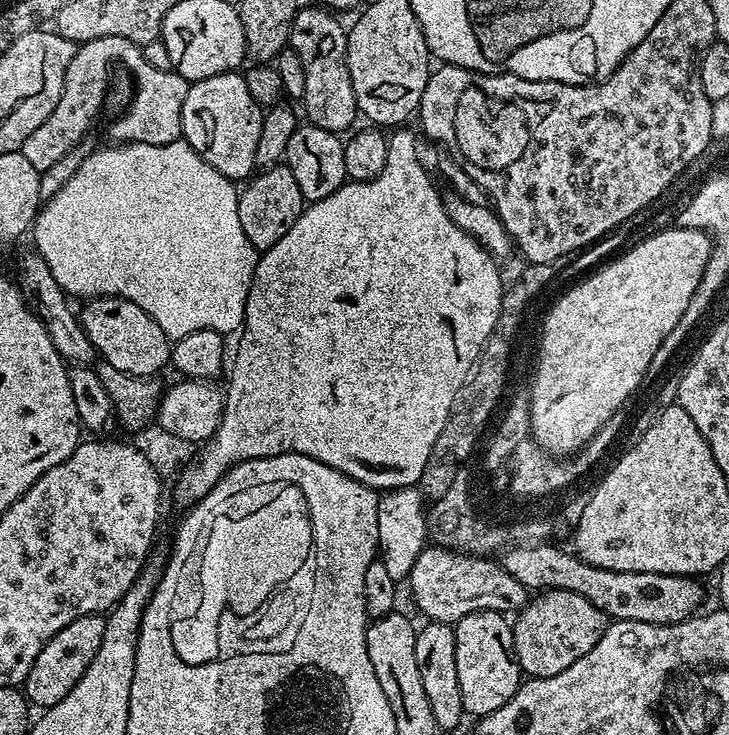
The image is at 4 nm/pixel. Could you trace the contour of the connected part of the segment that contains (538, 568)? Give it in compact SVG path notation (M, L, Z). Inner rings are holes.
M552 542L529 543L523 546L515 546L503 553L502 563L504 569L522 586L529 590L566 590L574 594L582 594L586 602L598 606L611 617L612 620L629 620L630 622L650 622L651 624L677 624L683 620L697 615L700 603L704 600L704 592L700 589L701 581L690 576L671 576L670 574L654 574L653 572L615 572L614 570L602 570L593 564L587 564L581 560L575 551L567 552L564 548L555 548Z

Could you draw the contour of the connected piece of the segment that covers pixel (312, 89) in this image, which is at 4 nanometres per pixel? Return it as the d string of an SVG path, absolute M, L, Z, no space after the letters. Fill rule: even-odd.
M320 6L301 7L292 20L288 42L298 54L298 58L302 58L302 70L306 74L302 107L308 115L305 116L307 123L318 126L322 130L344 134L353 127L351 124L358 120L358 113L354 86L350 86L350 70L346 66L348 33L345 25L340 25L332 16L335 15L331 11Z

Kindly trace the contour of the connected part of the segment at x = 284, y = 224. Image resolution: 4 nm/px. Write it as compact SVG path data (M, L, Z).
M286 166L257 171L239 189L238 195L238 218L242 222L242 230L258 250L274 246L274 242L278 242L278 238L298 222L306 207L302 190L298 190L298 182L294 182L294 174L290 174Z

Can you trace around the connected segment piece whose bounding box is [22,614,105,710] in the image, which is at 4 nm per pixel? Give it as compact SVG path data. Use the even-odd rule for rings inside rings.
M100 614L83 616L70 622L70 626L58 630L54 638L44 643L40 653L33 658L30 674L24 679L22 685L22 691L28 697L29 705L36 707L37 704L40 710L47 710L62 702L62 698L66 698L66 694L74 690L78 678L86 674L86 666L90 666L94 654L98 654L102 646L104 622L105 617Z

